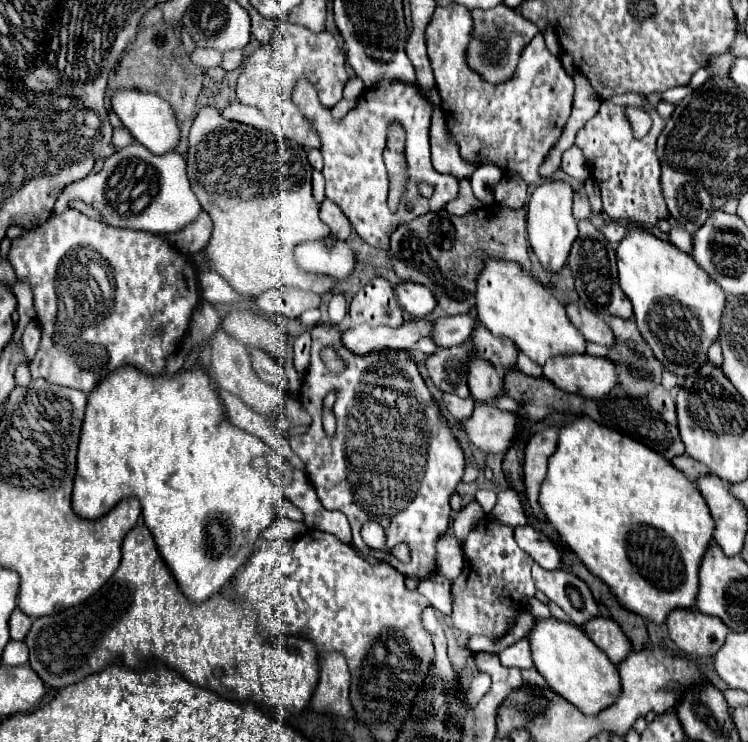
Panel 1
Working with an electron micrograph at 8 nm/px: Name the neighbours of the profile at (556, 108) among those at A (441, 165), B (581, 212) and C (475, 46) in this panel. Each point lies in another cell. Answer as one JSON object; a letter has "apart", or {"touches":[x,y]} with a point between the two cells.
{"A":{"touches":[455,140]},"B":"apart","C":{"touches":[480,75]}}

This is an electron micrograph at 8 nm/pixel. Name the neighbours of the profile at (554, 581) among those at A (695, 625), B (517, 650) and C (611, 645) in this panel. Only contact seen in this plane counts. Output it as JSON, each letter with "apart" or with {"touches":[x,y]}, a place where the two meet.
{"A":"apart","B":"apart","C":{"touches":[589,620]}}

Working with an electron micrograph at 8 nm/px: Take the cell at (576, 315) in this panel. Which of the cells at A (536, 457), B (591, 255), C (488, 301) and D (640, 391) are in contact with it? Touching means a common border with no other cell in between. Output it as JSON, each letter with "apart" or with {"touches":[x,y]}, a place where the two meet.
{"A":"apart","B":{"touches":[592,311]},"C":{"touches":[574,325]},"D":{"touches":[612,332]}}

